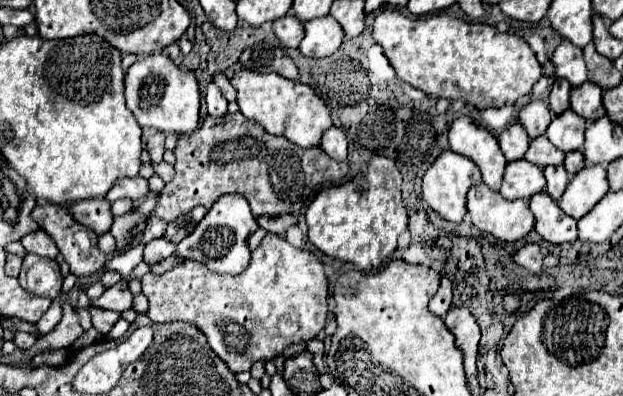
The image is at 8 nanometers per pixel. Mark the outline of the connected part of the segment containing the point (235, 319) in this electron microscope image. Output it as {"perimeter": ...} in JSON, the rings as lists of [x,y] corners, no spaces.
{"perimeter":[[[267,234],[259,248],[251,254],[249,268],[239,276],[229,274],[215,274],[207,270],[201,262],[185,260],[181,266],[175,266],[171,272],[165,274],[145,274],[143,280],[143,294],[149,300],[147,316],[155,324],[163,322],[193,322],[205,336],[215,354],[229,366],[229,370],[243,372],[251,370],[251,366],[259,360],[269,362],[283,354],[285,348],[299,342],[309,342],[317,336],[319,330],[325,328],[327,320],[327,278],[323,274],[321,260],[307,252],[293,248],[285,238]]]}

